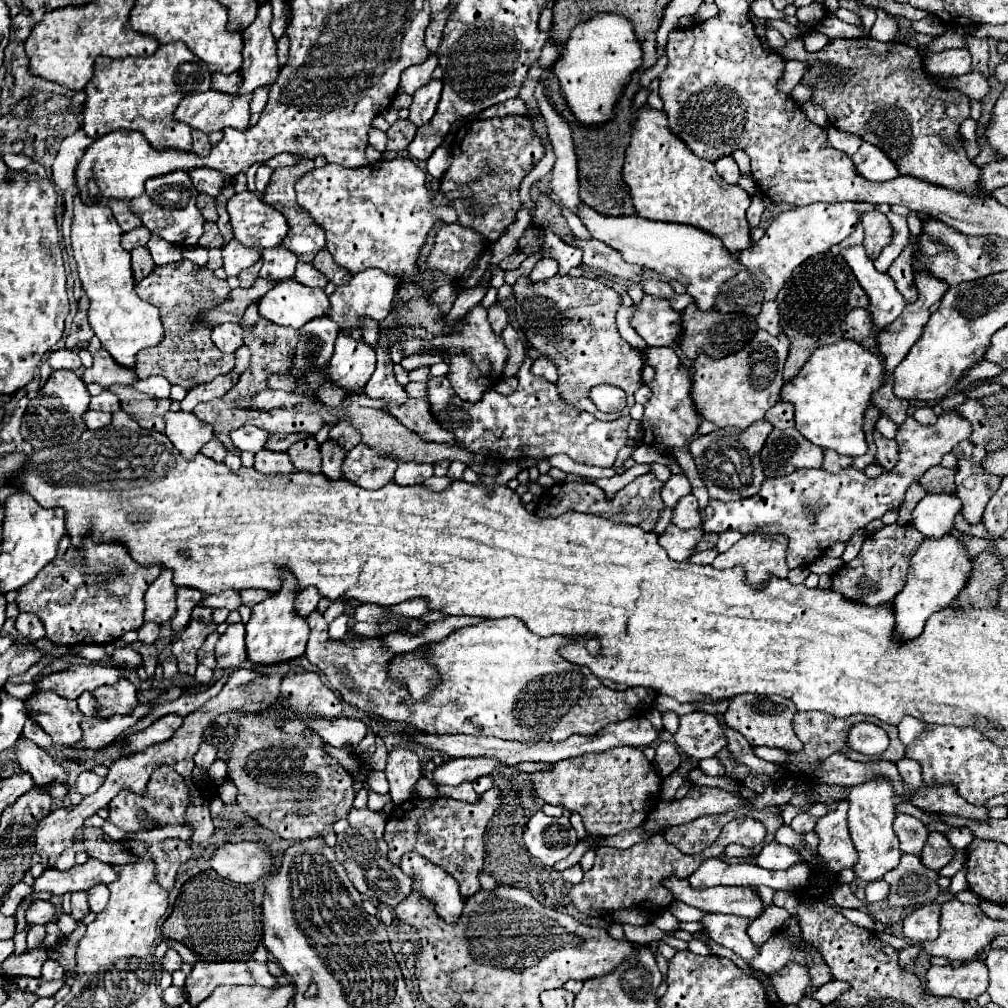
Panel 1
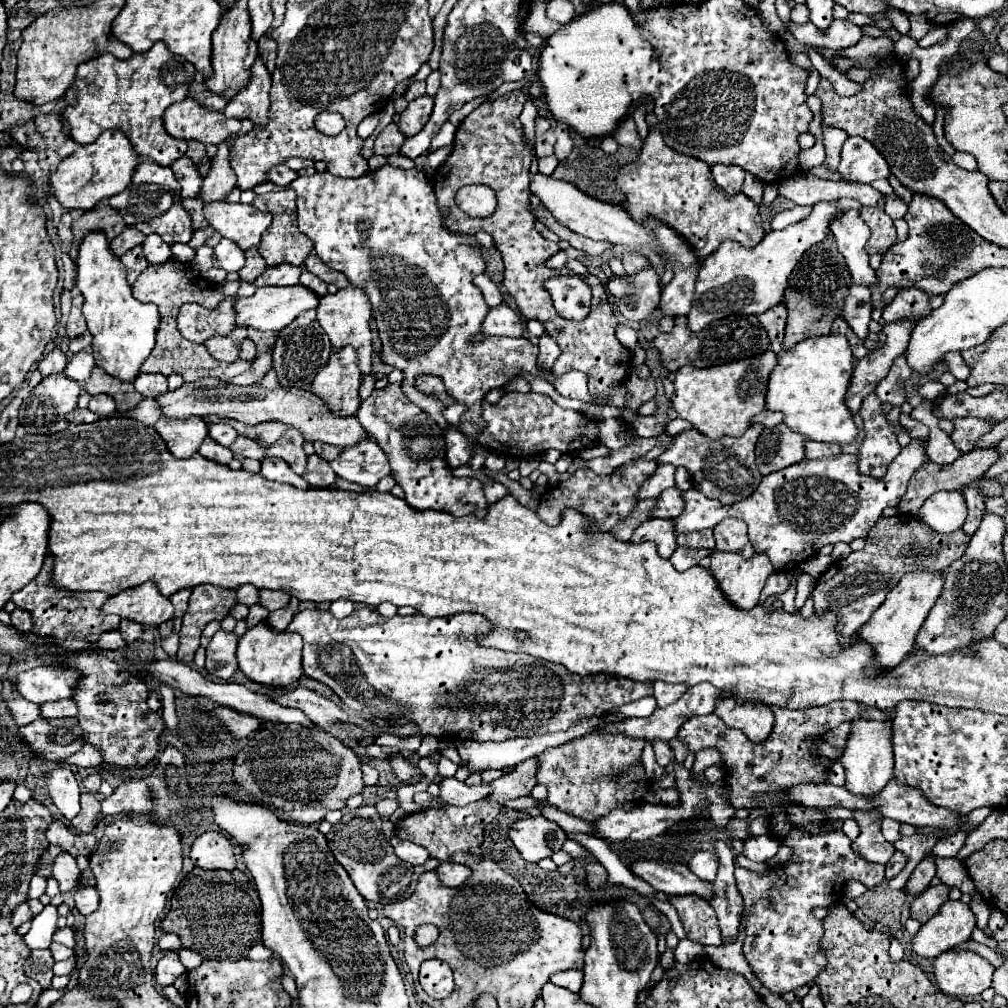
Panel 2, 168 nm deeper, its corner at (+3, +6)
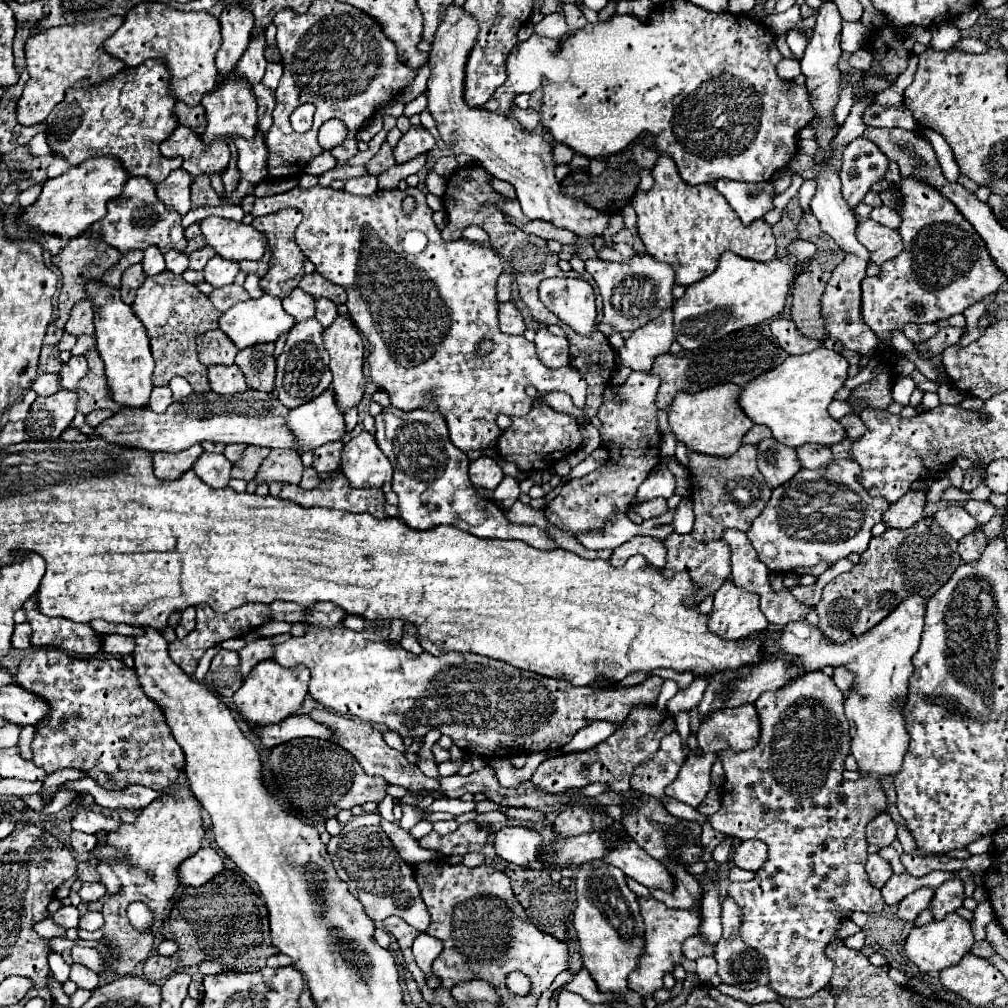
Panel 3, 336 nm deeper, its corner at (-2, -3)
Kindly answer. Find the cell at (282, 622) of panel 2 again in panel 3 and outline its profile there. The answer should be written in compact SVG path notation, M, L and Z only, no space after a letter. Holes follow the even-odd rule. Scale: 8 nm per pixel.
M258 638L250 644L246 644L238 654L240 654L240 672L246 678L250 674L250 670L254 668L254 664L272 658L272 642L270 642L270 638Z

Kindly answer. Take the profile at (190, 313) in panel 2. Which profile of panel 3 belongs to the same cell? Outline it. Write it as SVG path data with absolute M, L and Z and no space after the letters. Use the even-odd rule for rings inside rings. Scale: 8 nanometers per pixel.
M210 330L198 336L196 344L198 344L198 358L204 366L210 368L214 364L224 364L224 366L234 364L234 356L238 350L220 330Z

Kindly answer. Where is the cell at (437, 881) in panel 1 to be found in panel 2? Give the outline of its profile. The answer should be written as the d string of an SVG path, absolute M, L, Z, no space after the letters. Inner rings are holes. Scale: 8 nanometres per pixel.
M397 839L393 849L395 849L395 855L399 859L403 859L403 861L407 861L411 865L423 865L425 861L429 861L429 851L425 847L421 847L421 845L417 845L417 843L411 843L411 841Z

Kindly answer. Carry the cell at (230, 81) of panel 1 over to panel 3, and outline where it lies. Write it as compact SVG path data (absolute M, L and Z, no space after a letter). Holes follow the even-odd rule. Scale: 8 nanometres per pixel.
M178 102L174 106L174 116L178 118L180 126L188 126L198 136L202 136L202 132L206 130L206 118L204 118L204 108L202 106L190 108L184 102Z

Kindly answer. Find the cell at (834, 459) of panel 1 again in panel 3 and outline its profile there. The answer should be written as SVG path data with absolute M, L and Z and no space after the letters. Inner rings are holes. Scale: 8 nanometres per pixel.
M804 444L796 448L796 454L798 454L802 468L820 468L832 460L830 448L820 446L820 444Z

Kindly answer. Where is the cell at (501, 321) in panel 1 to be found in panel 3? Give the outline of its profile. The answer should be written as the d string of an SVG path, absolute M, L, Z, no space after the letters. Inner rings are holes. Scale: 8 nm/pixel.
M504 272L498 278L498 302L508 302L510 300L510 286L512 286L512 274Z

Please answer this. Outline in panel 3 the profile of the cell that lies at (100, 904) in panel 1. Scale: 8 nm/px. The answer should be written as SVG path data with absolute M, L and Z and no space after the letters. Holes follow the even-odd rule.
M86 912L86 914L80 918L78 928L88 930L88 932L94 932L94 930L100 930L102 924L104 924L104 918L102 918L100 912Z

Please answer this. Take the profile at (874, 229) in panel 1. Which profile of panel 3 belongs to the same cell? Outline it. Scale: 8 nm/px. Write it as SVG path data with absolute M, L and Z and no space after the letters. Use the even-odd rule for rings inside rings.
M860 220L856 238L870 252L870 262L882 266L886 260L898 256L904 248L902 238L896 230L890 230L874 220Z

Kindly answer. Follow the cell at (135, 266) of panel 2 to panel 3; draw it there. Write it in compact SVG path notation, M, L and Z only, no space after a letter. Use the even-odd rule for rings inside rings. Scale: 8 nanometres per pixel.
M132 264L124 274L122 274L122 288L120 288L120 294L122 294L122 300L126 304L132 304L134 298L136 298L136 290L138 286L146 280L144 272L142 272L142 264Z

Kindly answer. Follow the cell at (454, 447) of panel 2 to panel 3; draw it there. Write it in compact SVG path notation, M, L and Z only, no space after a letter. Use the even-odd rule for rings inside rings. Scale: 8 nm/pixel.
M478 458L470 462L470 480L488 490L496 490L496 486L502 482L504 472L492 458Z

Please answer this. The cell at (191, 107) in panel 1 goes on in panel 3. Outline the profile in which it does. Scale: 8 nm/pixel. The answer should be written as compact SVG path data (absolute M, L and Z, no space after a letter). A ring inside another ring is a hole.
M180 126L168 136L168 140L162 142L160 152L166 158L180 156L184 160L182 170L190 172L192 180L196 180L196 176L200 174L212 176L212 174L222 174L226 170L230 160L230 150L226 146L228 144L222 138L206 146L200 136L190 132L190 128Z

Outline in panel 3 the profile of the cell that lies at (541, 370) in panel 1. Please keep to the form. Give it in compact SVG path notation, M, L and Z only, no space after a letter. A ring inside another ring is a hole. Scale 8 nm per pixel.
M542 326L540 330L536 330L536 354L538 358L550 366L550 368L560 368L568 362L570 354L568 354L568 340L566 338L558 338L554 334L548 332L546 326Z

